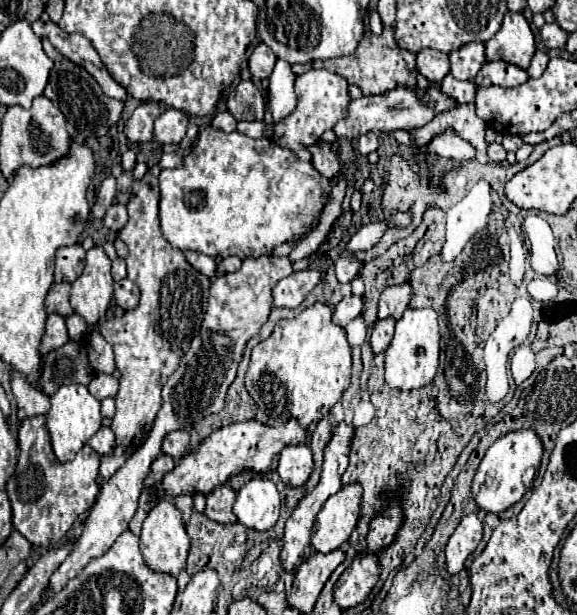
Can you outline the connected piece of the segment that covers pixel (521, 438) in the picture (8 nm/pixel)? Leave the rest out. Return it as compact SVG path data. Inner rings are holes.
M533 430L509 432L501 436L495 444L491 444L471 484L471 496L475 498L479 510L499 514L509 506L513 506L515 502L519 502L533 484L533 478L541 464L541 454L543 454L543 442Z

